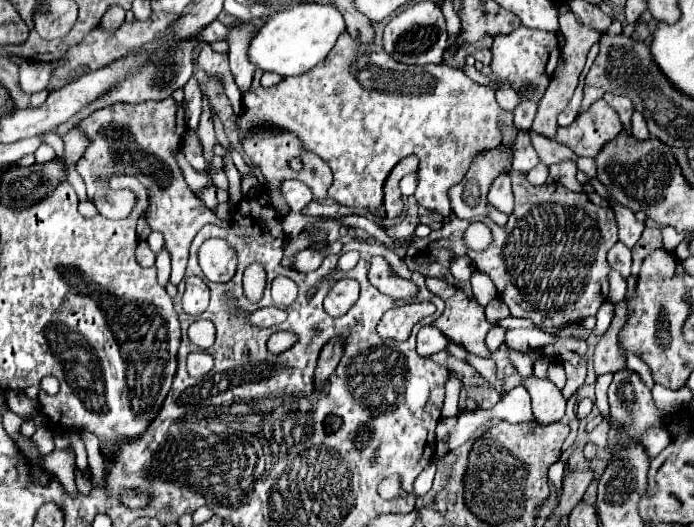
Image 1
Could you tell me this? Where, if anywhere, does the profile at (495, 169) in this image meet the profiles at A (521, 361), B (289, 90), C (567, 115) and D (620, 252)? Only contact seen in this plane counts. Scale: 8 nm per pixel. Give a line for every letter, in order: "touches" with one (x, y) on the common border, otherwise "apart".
A: apart
B: touches (466, 174)
C: apart
D: apart

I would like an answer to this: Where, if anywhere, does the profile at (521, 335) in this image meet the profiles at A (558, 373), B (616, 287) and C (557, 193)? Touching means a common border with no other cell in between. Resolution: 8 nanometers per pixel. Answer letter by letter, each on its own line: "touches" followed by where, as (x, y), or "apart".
A: apart
B: apart
C: touches (546, 333)

